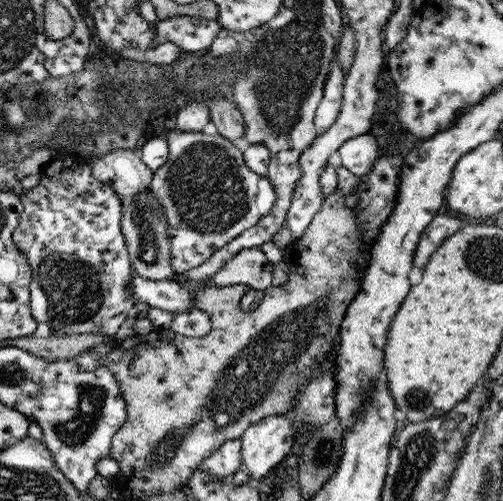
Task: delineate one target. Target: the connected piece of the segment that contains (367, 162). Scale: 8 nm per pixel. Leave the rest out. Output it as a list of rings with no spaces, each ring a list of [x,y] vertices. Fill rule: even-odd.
[[[370,132],[350,138],[338,149],[341,167],[358,177],[370,173],[375,160],[380,155],[381,145],[377,144],[374,134]]]

